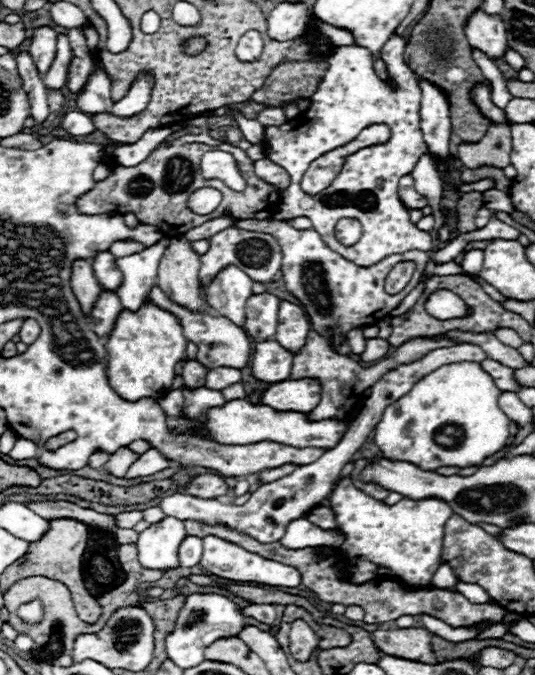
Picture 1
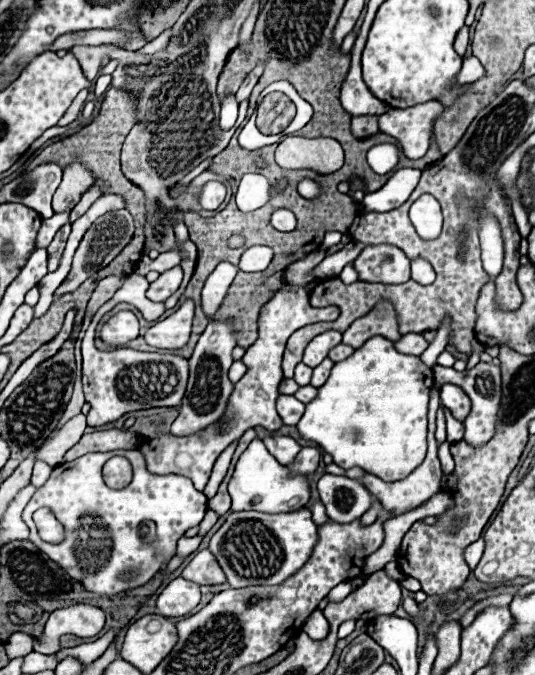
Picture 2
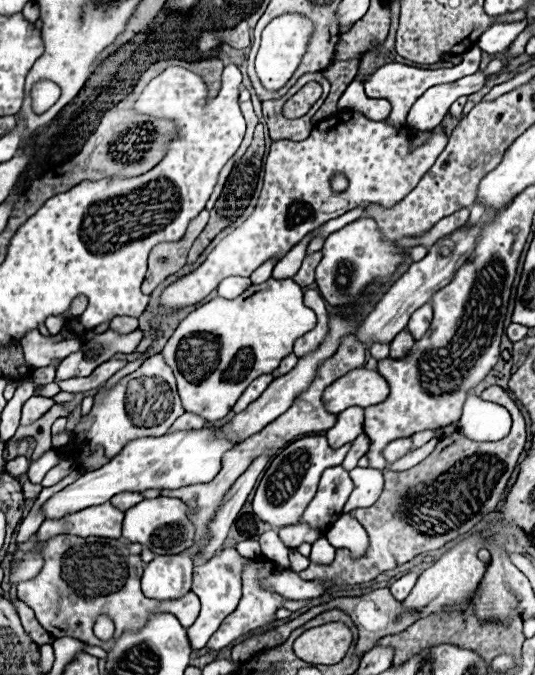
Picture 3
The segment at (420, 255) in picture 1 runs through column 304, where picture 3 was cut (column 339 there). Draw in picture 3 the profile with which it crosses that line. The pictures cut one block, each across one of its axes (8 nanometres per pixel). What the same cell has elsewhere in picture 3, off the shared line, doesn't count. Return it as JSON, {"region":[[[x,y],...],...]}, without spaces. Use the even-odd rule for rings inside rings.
{"region":[[[358,218],[326,238],[322,260],[316,268],[316,284],[324,300],[336,310],[356,308],[360,298],[370,294],[376,286],[388,286],[392,282],[392,274],[406,258],[406,250],[398,248],[396,242],[386,240],[372,218]]]}

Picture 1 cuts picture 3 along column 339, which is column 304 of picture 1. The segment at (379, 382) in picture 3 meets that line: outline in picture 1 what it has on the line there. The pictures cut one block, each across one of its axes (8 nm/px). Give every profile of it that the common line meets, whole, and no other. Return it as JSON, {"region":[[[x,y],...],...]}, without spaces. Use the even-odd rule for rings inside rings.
{"region":[[[284,380],[268,386],[262,404],[276,412],[310,412],[320,400],[320,384],[316,380]]]}

